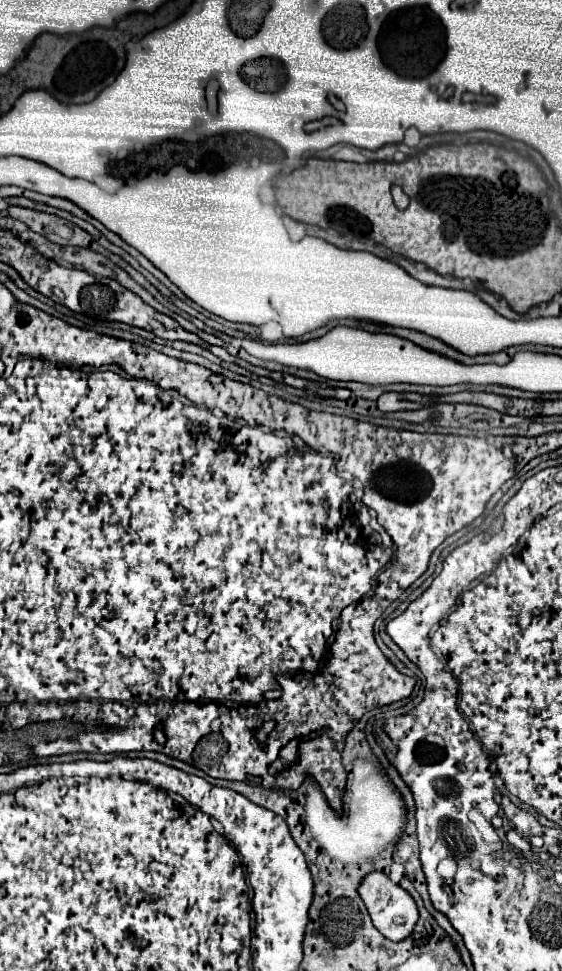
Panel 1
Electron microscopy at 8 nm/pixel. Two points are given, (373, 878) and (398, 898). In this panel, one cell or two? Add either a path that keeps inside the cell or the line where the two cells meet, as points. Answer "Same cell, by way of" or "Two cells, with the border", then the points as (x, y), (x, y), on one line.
Same cell, by way of (396, 895)

